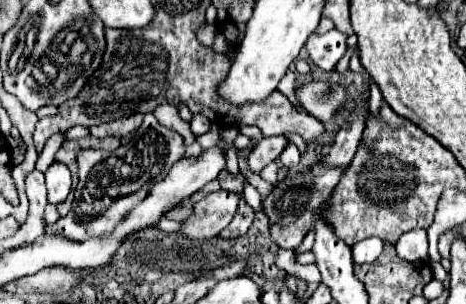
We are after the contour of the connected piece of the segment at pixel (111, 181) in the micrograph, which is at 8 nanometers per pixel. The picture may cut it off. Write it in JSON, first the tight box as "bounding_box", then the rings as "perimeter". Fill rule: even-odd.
{"bounding_box":[45,113,185,241],"perimeter":[[[153,113],[145,115],[143,125],[129,135],[115,151],[81,151],[79,153],[79,185],[73,197],[71,211],[45,233],[61,233],[71,241],[85,241],[89,237],[113,233],[127,213],[149,195],[149,189],[163,181],[171,165],[185,155],[185,141],[179,133],[159,125]]]}

